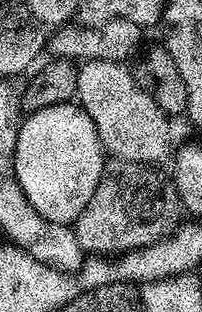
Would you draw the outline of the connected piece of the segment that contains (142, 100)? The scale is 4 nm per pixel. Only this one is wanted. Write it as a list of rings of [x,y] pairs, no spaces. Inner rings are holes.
[[[96,57],[88,59],[77,70],[77,96],[78,106],[91,120],[97,129],[97,137],[103,143],[104,152],[108,156],[125,163],[141,163],[144,165],[158,164],[158,159],[163,159],[172,150],[171,127],[167,116],[157,105],[154,94],[147,91],[130,75],[122,63],[114,63],[109,57]]]

